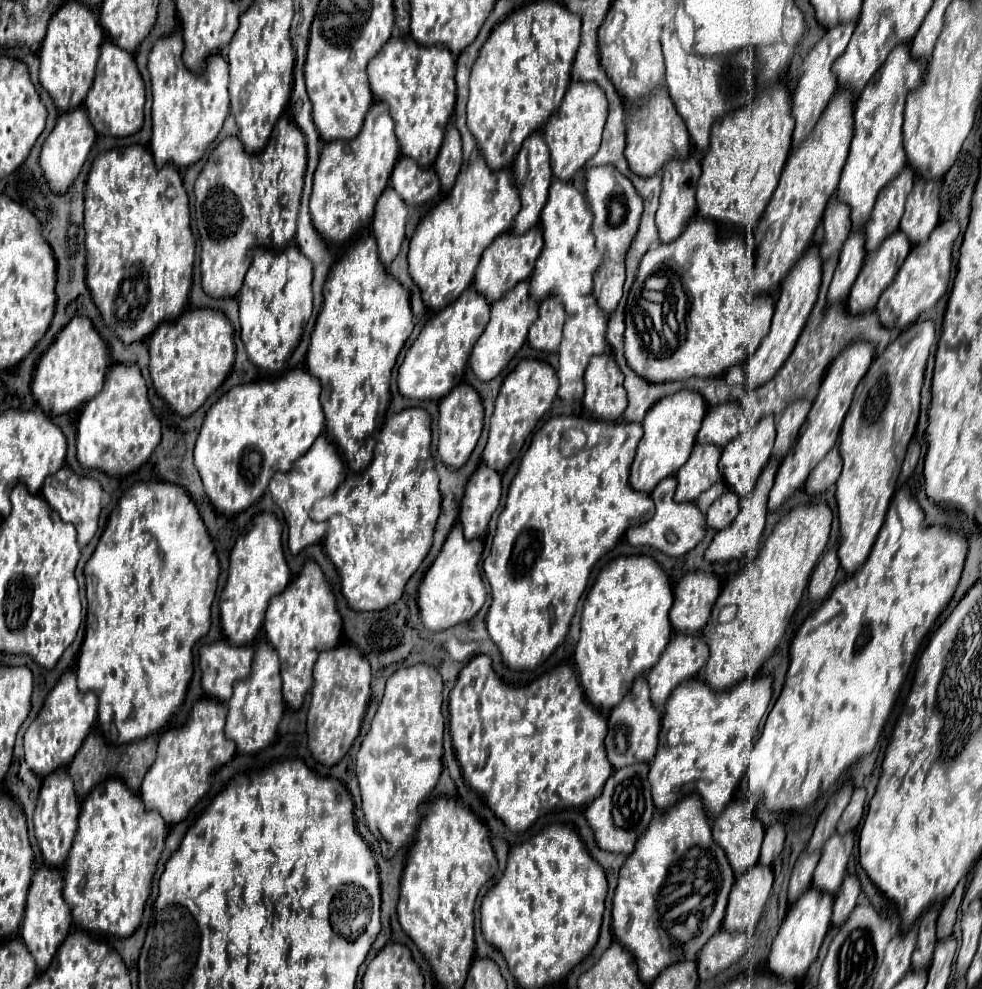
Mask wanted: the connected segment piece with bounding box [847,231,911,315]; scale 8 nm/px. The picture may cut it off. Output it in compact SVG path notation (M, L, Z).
M895 231L883 241L879 251L867 255L865 265L847 299L849 313L859 315L875 309L879 295L889 287L909 251L909 239L901 231Z

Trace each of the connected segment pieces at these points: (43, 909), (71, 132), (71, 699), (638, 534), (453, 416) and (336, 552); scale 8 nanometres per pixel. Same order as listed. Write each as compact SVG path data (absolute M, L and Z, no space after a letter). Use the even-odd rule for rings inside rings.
M41 867L35 871L33 881L31 881L25 919L23 919L23 927L21 927L21 937L27 945L27 949L31 951L31 955L35 957L41 973L49 967L59 945L69 935L69 929L71 929L71 913L63 899L63 875L57 869Z
M83 107L59 115L57 125L51 131L51 135L45 139L45 145L43 145L41 157L39 157L43 175L45 175L47 183L51 183L51 189L55 191L55 195L63 195L63 191L69 191L71 183L75 183L75 179L81 173L81 167L87 161L87 155L95 143L95 137L97 137L97 133L91 127Z
M69 669L59 679L55 689L49 693L37 719L25 731L23 747L25 747L27 767L37 777L47 777L49 773L57 771L59 767L67 767L71 763L71 759L75 757L75 753L79 751L85 737L89 735L89 731L93 729L95 721L97 721L97 695L85 693L85 701L83 701L83 693L79 693L79 689L77 689L75 673L73 673L73 669Z
M665 477L651 493L651 499L655 501L655 515L649 523L631 527L627 531L627 541L633 547L655 547L659 551L663 551L665 555L677 557L677 555L685 555L687 551L691 551L705 535L703 529L703 513L697 509L695 503L677 503L673 499L675 493L675 477Z
M459 383L439 405L439 447L437 453L441 457L441 461L451 467L451 469L459 469L469 455L473 453L477 439L481 435L483 429L483 405L479 399L479 393L467 385L467 383Z
M413 407L413 409L405 409L405 411L397 413L397 415L387 417L385 427L379 433L379 439L377 439L377 445L375 445L375 455L373 455L371 465L363 473L351 473L351 475L347 475L347 479L341 483L341 487L331 497L319 499L315 503L315 507L311 509L311 519L315 519L315 521L327 521L329 523L329 529L327 529L327 535L325 535L325 553L329 555L329 559L333 561L333 565L337 567L339 577L341 577L341 591L343 591L349 607L355 609L355 611L381 611L381 609L387 609L389 605L393 605L397 599L401 599L403 589L405 589L405 583L417 571L417 567L425 559L427 551L431 549L433 529L435 529L435 523L437 523L437 517L439 517L439 509L441 509L441 493L439 493L439 487L437 487L439 485L439 477L437 477L435 463L431 459L431 449L429 447L431 447L431 417L429 417L429 413L425 409Z

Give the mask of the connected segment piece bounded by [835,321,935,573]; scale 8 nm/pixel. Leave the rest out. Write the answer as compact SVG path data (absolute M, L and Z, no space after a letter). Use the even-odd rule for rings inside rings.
M917 321L901 333L869 367L861 379L851 411L843 423L839 451L843 457L843 473L837 481L839 505L839 561L847 573L855 573L869 557L869 551L883 525L895 483L907 453L907 445L915 433L919 419L919 401L923 387L925 363L935 341L933 321Z

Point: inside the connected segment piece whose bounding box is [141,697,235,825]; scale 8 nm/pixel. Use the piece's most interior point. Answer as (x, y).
(187, 757)

